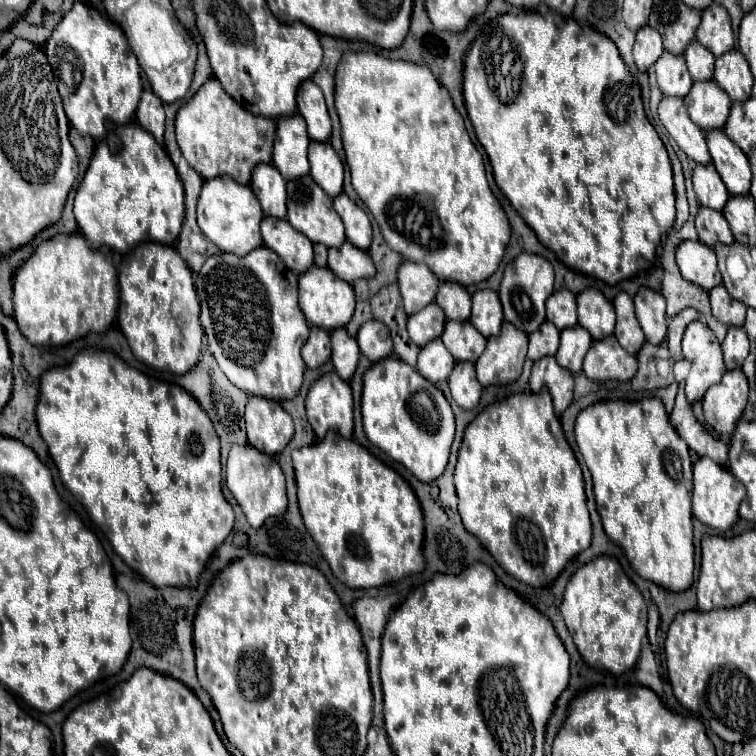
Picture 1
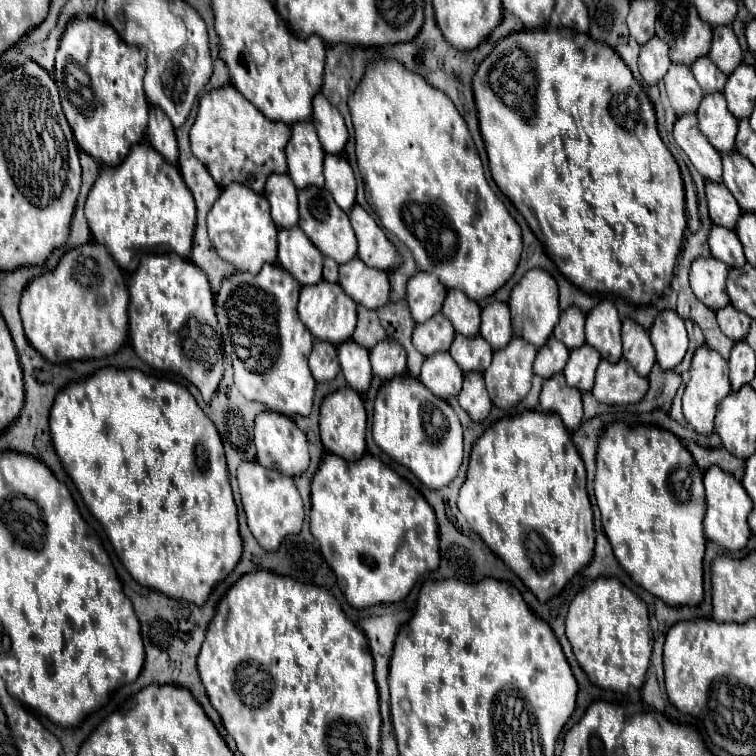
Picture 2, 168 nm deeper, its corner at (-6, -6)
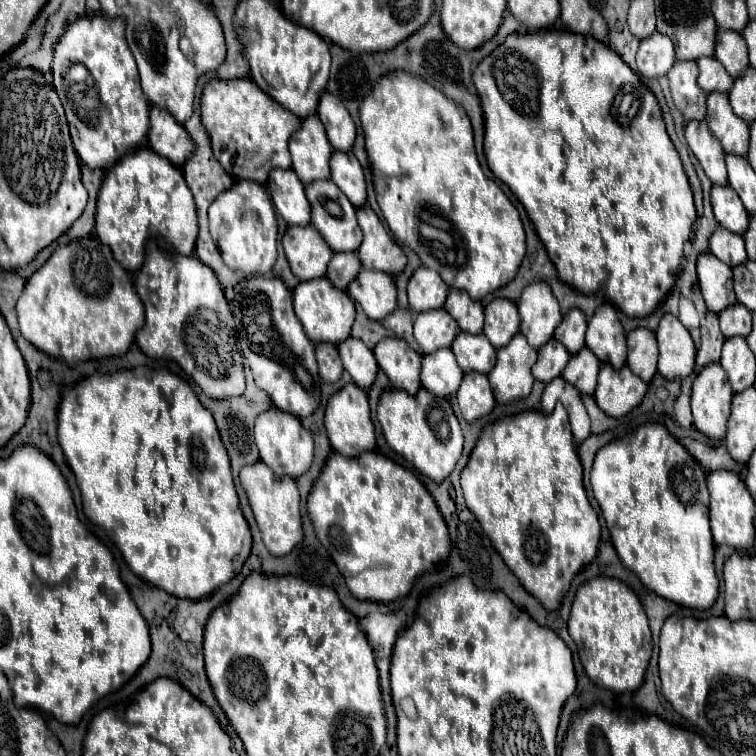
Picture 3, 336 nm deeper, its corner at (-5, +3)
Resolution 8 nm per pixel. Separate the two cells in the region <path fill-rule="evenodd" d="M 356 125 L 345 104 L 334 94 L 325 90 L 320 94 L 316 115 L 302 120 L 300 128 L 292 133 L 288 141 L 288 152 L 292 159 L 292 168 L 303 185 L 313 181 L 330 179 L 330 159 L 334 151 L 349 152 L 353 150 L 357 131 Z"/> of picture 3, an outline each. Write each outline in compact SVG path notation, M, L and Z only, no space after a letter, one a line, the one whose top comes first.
M325 90L320 94L316 114L323 122L332 149L342 152L352 151L357 131L355 131L356 125L345 104L334 97L334 94Z
M318 114L306 117L302 120L300 128L292 133L288 141L288 152L292 159L292 168L303 185L309 185L313 181L330 179L330 159L334 152L328 141L326 129Z

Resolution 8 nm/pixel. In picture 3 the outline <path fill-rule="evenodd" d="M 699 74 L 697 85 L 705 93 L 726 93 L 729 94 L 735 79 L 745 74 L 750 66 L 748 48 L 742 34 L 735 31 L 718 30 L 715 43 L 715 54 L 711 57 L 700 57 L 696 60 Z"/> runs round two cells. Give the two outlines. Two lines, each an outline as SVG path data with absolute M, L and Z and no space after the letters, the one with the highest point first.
M718 30L714 56L733 79L745 74L750 66L746 41L735 31Z
M715 56L700 57L696 62L699 68L697 85L702 91L729 94L735 79L727 73Z

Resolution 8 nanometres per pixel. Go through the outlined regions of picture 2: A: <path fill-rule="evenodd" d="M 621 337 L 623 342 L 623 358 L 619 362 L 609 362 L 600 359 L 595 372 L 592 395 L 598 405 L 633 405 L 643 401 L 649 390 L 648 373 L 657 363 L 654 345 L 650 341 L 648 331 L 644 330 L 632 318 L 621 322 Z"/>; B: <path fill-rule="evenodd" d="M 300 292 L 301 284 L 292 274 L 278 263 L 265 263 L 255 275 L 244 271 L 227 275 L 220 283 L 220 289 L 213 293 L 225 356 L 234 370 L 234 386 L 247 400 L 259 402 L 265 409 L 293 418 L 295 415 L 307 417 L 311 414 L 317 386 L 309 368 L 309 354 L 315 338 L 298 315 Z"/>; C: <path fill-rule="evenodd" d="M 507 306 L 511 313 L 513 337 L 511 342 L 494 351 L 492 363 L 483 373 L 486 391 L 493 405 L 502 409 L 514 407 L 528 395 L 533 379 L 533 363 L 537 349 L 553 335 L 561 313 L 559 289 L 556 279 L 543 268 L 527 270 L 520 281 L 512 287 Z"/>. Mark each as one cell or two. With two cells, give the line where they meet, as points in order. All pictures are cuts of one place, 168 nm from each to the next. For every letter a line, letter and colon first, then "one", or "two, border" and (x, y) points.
A: two, border (623, 358), (639, 374), (646, 377)
B: one
C: two, border (513, 335), (523, 337), (536, 349)

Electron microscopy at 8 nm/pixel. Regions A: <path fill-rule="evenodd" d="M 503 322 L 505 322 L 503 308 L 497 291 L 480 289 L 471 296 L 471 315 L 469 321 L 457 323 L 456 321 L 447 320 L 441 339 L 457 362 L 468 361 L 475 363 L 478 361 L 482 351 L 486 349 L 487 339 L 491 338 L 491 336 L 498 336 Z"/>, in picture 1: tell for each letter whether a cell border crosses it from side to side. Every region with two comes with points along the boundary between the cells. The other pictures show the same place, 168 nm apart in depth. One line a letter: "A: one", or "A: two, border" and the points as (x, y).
A: two, border (469, 320), (477, 330), (486, 339)

